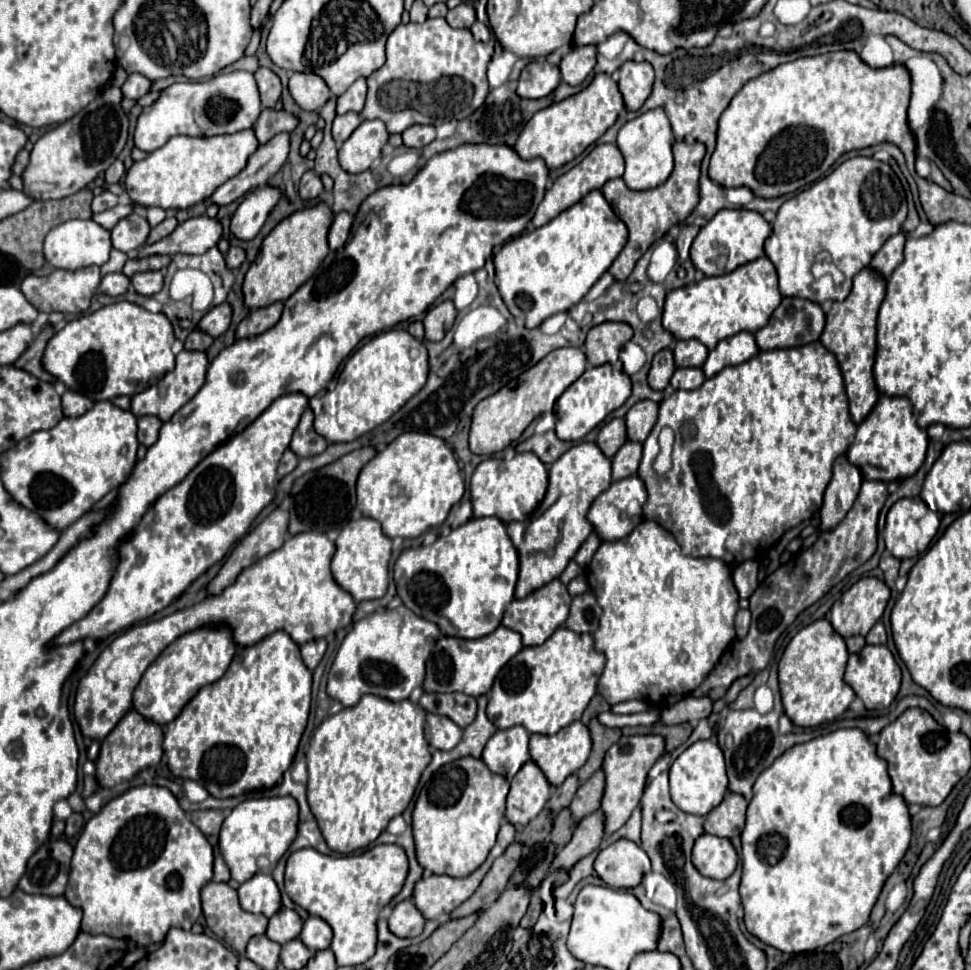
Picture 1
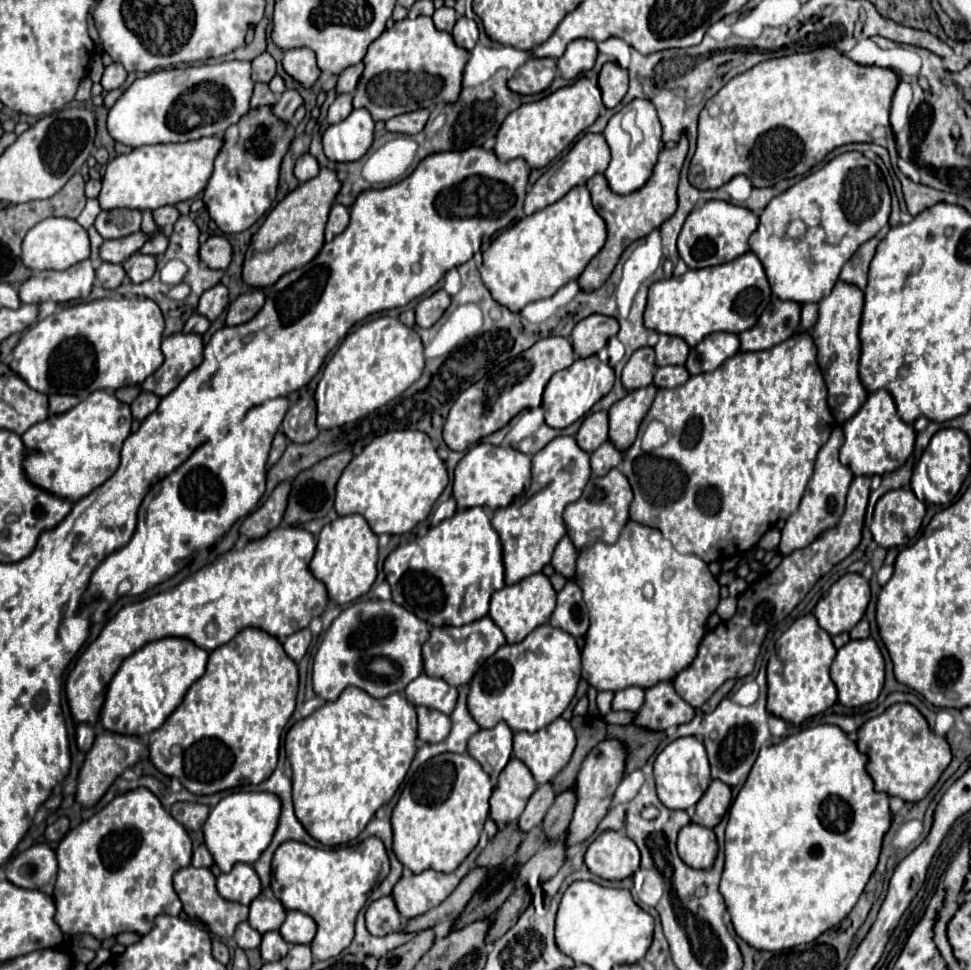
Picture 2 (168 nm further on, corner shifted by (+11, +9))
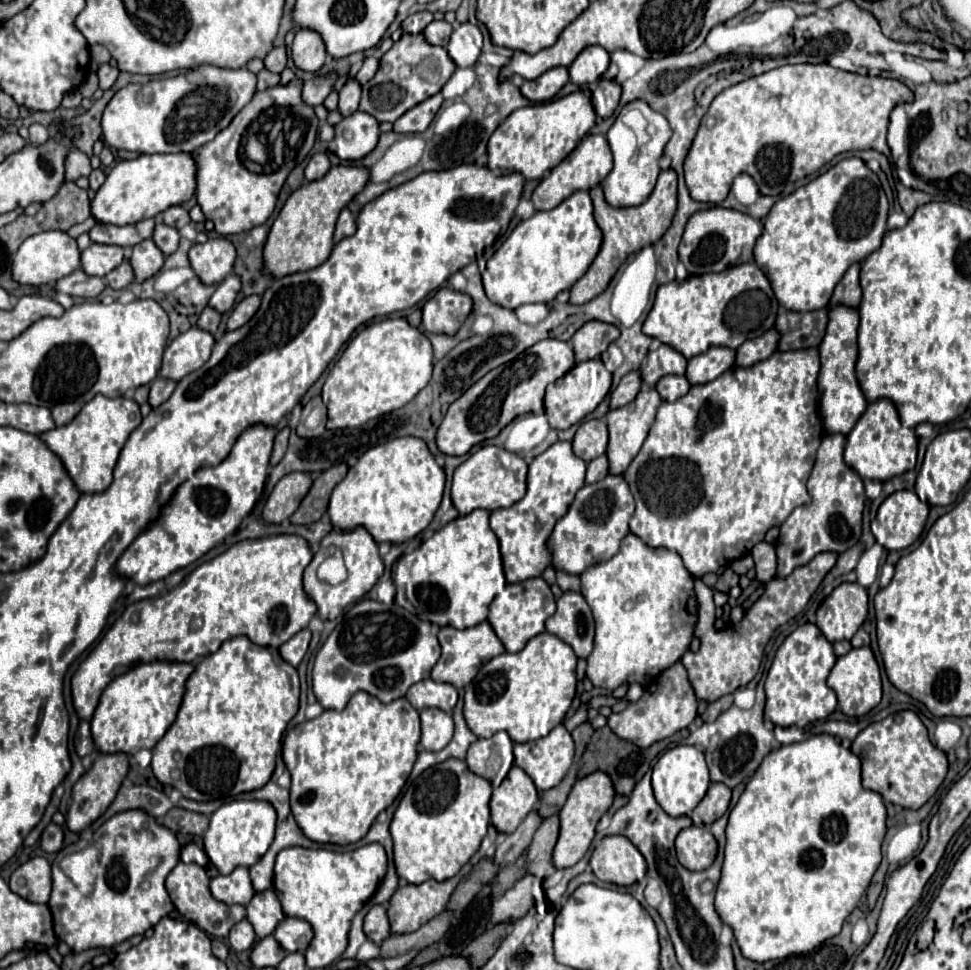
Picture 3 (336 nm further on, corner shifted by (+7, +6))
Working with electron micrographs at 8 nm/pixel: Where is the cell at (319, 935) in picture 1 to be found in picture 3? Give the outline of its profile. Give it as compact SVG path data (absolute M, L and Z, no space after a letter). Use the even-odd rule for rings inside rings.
M285 917L279 923L279 929L275 929L273 935L287 953L291 953L291 951L301 951L303 953L313 939L313 929L305 919Z

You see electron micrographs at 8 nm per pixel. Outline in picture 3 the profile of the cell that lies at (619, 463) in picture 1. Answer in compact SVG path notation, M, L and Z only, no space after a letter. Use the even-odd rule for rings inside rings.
M601 455L597 459L593 459L589 465L587 465L587 483L597 483L601 481L603 477L609 475L609 461L607 461L607 455Z

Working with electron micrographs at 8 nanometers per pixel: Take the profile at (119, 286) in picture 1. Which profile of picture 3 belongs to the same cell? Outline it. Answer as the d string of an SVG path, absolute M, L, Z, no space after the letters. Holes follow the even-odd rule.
M125 259L117 269L113 269L111 273L105 275L105 283L107 283L111 289L117 289L117 291L125 289L131 281L133 281L133 269L131 269L131 265L129 265L127 259Z

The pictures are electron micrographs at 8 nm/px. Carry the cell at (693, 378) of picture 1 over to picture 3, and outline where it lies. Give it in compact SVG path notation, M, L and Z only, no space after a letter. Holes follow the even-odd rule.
M667 375L667 377L663 377L663 379L657 381L655 389L663 397L663 401L671 401L673 403L679 397L683 397L691 389L691 385L689 385L689 381L687 381L685 375Z

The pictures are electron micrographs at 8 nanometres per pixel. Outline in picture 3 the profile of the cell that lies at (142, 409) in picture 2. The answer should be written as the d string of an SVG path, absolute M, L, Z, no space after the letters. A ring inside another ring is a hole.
M157 377L153 383L151 383L151 391L149 391L149 405L155 409L159 407L161 403L165 403L171 393L175 391L175 381L167 381L167 379L161 379Z

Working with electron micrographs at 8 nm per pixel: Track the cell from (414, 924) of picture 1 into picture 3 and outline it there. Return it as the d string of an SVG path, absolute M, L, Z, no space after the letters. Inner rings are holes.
M373 905L371 907L371 911L365 915L363 931L377 945L383 943L391 935L391 923L389 923L385 905Z

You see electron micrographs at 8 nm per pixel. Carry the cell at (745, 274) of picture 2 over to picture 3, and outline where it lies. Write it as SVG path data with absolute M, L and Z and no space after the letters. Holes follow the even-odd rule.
M757 263L729 267L721 273L691 275L685 281L671 281L657 289L653 309L649 311L643 333L677 349L687 359L707 351L711 345L737 349L743 341L763 335L775 325L779 303L771 283Z

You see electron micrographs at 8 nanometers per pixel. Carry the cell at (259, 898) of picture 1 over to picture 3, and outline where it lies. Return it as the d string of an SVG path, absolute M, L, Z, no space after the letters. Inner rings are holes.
M237 867L229 875L219 875L211 879L211 893L217 901L223 901L227 905L239 903L239 905L249 905L251 897L255 895L249 869L247 867Z

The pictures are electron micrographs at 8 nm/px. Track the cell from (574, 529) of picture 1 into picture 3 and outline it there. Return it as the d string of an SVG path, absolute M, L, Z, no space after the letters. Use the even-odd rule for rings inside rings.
M559 441L555 445L551 445L545 453L537 455L533 459L533 463L529 465L529 477L527 477L527 495L513 503L507 509L497 509L491 513L491 529L495 531L495 535L499 537L499 545L501 545L501 557L503 557L503 569L505 569L505 579L509 583L519 583L531 577L539 577L547 565L551 565L551 549L547 547L547 539L557 523L559 517L563 517L569 509L569 505L575 499L575 493L585 485L585 471L587 471L587 463L583 459L579 459L573 453L573 447L569 441Z

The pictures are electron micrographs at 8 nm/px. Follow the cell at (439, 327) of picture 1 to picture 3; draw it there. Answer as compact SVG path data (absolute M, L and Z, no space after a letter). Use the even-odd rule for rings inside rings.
M439 289L423 305L423 329L453 335L471 313L471 297L453 289Z

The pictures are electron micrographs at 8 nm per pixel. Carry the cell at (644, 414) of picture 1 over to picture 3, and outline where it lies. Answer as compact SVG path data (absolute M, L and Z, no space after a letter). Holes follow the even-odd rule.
M643 387L631 403L617 407L617 409L611 409L607 413L607 427L609 427L607 457L609 457L609 473L611 475L621 475L627 469L627 465L631 463L631 459L639 453L639 449L641 449L641 445L649 433L649 427L655 419L659 405L661 405L661 397L659 397L657 389L655 387Z

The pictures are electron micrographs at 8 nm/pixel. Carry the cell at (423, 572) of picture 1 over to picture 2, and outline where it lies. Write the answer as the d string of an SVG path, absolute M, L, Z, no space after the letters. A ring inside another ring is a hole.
M467 508L429 528L423 538L395 548L385 560L393 602L433 626L463 626L489 612L489 598L505 586L501 540L483 508Z

